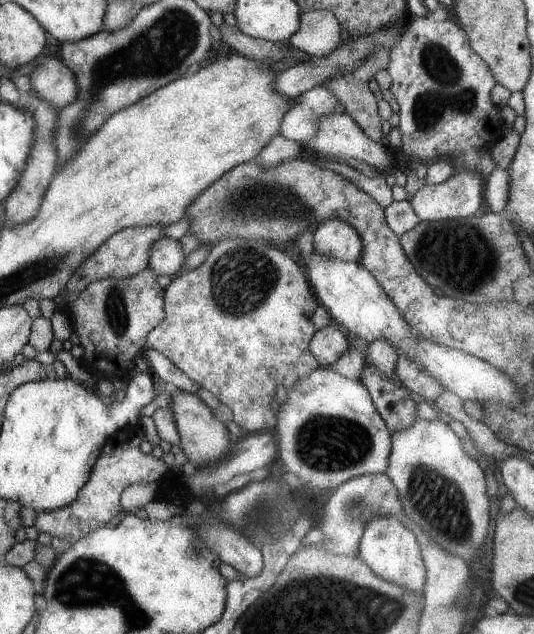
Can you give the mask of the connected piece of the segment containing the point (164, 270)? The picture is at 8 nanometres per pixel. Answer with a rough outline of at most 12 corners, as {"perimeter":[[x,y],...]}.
{"perimeter":[[163,236],[152,244],[149,268],[175,277],[185,262],[180,242]]}

